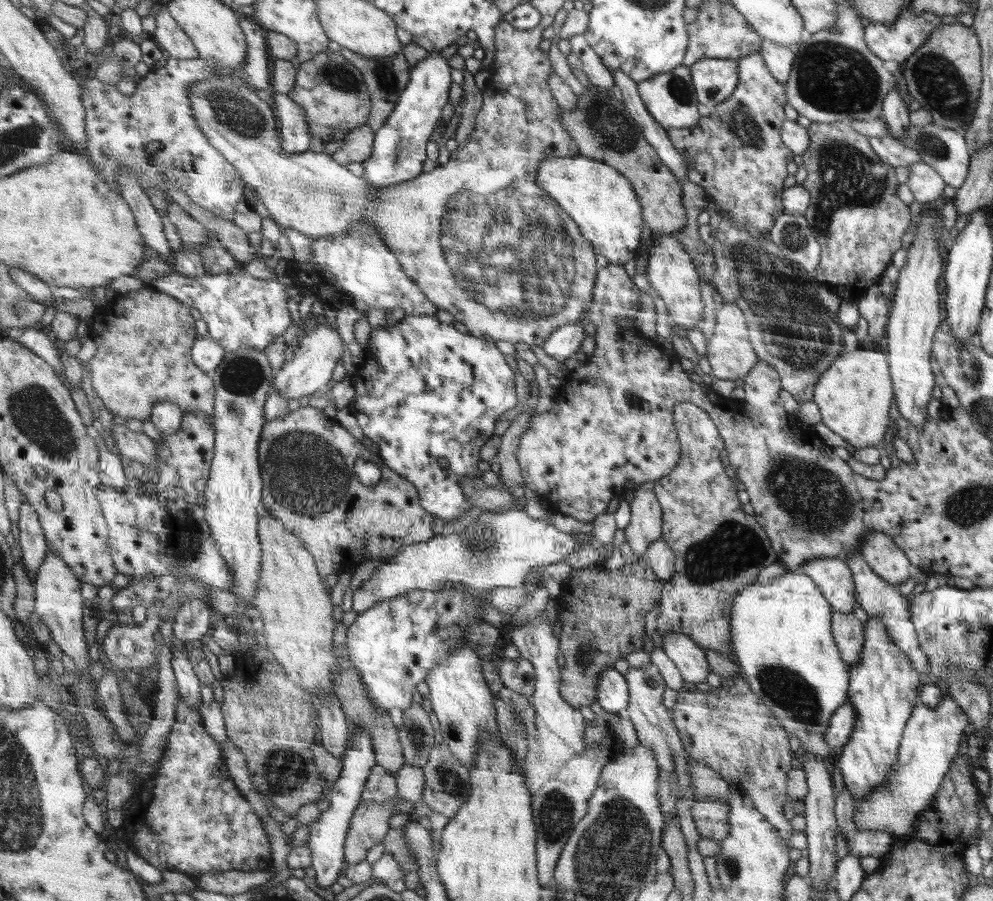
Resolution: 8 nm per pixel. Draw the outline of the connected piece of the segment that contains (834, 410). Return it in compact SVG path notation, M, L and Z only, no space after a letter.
M865 345L848 351L824 374L824 382L816 382L814 401L822 415L822 422L842 436L856 449L881 446L890 438L892 406L896 406L895 383L890 376L890 364L881 345Z

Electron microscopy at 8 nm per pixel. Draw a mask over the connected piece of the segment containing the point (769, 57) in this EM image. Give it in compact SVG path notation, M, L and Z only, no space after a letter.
M763 38L763 46L760 54L766 60L768 71L778 80L786 85L791 76L792 66L795 60L795 50L784 44L774 44Z

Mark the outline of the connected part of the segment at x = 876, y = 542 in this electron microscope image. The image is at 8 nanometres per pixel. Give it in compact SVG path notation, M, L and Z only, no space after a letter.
M868 532L866 538L860 542L860 548L870 569L888 585L898 588L911 578L910 560L888 534Z

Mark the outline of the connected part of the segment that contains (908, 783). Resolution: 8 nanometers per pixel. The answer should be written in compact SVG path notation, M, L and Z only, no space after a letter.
M942 690L941 702L936 707L916 706L903 733L899 749L899 762L892 766L894 772L874 794L854 808L854 823L862 830L882 831L890 835L906 836L912 833L912 823L918 812L924 811L936 799L944 776L951 770L952 762L962 747L964 728L971 725L971 718L949 695Z

